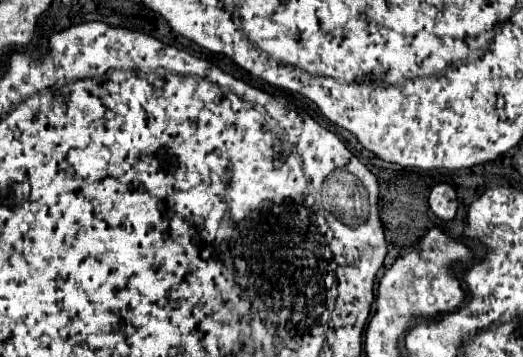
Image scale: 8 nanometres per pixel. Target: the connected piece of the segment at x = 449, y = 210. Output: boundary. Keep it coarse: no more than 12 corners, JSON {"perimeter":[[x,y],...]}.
{"perimeter":[[440,183],[430,191],[428,205],[442,221],[458,207],[454,187]]}

